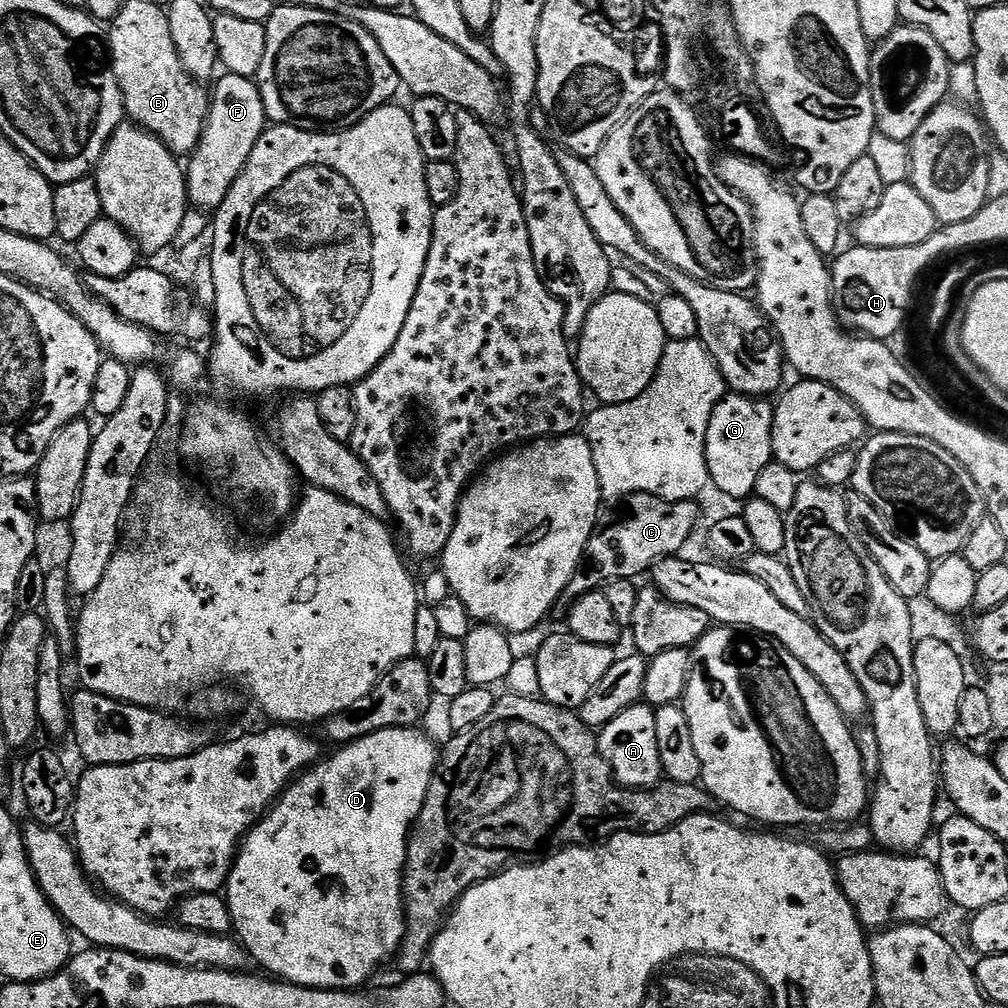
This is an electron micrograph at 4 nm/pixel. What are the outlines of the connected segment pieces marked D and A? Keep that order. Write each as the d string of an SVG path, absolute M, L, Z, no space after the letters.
M415 727L378 730L366 738L358 738L352 744L337 747L333 756L325 755L311 768L300 773L291 784L281 792L279 800L248 829L240 842L232 869L222 889L235 939L242 945L245 953L252 956L265 968L265 973L282 981L297 984L300 987L356 990L372 976L372 971L384 959L397 955L404 937L404 859L408 853L408 833L416 822L417 814L422 810L428 783L436 769L438 759L437 745L432 745Z
M637 702L619 712L609 724L599 729L600 753L608 763L612 779L621 788L651 790L661 783L662 769L658 754L658 734L654 730L655 717L655 711L647 703Z

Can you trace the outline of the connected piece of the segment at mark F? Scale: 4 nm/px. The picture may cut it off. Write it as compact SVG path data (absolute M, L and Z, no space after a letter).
M224 74L215 84L216 89L210 92L208 114L204 117L204 133L186 160L188 203L193 209L205 214L215 213L222 206L226 194L230 194L234 182L248 165L258 138L262 138L270 124L255 79Z

